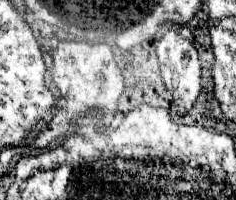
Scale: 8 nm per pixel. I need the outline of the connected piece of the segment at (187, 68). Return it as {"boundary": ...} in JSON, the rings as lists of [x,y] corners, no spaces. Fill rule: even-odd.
{"boundary":[[[170,29],[158,43],[158,63],[166,89],[174,99],[178,115],[186,115],[200,93],[200,61],[196,47]]]}

